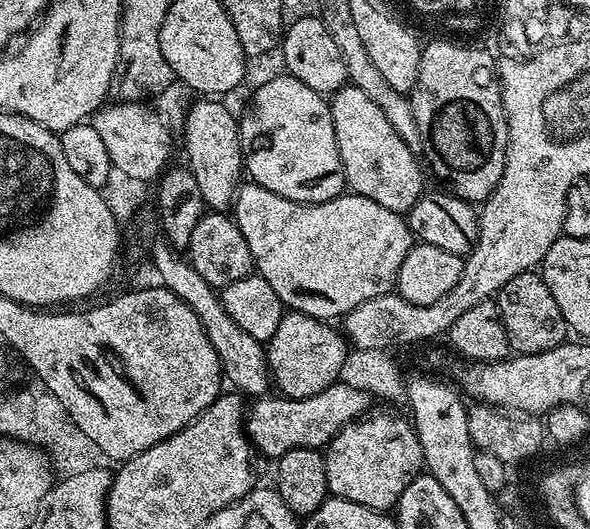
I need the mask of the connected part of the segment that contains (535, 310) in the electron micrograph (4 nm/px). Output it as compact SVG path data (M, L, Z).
M525 270L512 276L512 280L498 290L496 301L504 320L504 332L508 332L510 348L515 355L548 352L567 341L564 312L560 312L552 292L548 292L548 284L544 284L541 273Z

